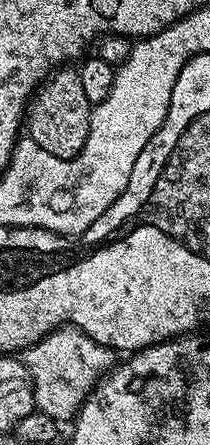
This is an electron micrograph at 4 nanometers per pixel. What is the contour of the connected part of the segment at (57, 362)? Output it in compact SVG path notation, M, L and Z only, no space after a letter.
M72 324L56 328L37 344L23 349L22 359L32 379L32 393L36 399L35 411L58 422L71 421L92 393L98 381L107 376L118 363L115 351L90 338Z

